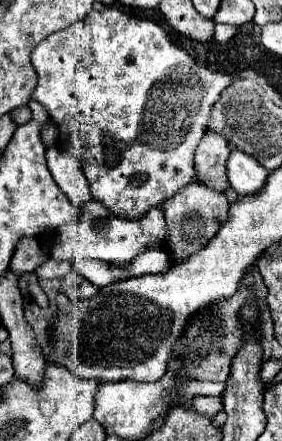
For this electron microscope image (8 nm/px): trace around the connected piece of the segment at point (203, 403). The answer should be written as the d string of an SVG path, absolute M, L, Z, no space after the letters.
M195 397L191 407L199 413L199 415L205 415L205 417L215 417L221 409L223 409L223 403L221 403L221 397Z

